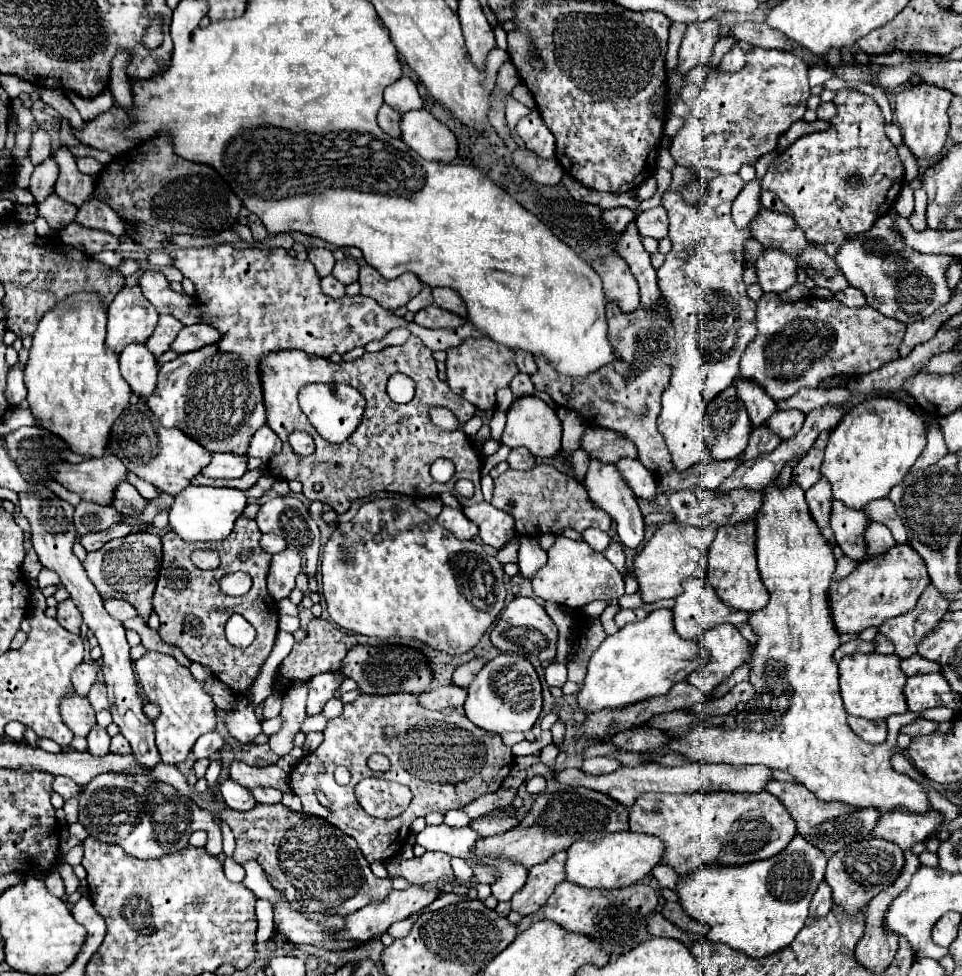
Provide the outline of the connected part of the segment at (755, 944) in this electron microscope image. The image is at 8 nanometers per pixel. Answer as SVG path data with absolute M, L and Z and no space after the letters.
M802 836L776 856L746 866L704 866L678 880L678 896L686 914L708 924L708 938L730 944L752 958L766 958L790 946L808 918L814 888L824 880L826 856Z

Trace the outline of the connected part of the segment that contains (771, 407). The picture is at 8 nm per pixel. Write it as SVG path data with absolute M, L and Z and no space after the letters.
M738 376L732 384L738 392L738 398L748 410L752 426L760 426L770 414L774 414L776 402L770 396L766 396L766 392L762 392L760 384L754 384L754 380L742 380L742 376Z

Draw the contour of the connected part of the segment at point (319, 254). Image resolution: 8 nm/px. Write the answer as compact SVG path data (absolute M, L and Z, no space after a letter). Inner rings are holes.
M312 248L312 250L308 250L308 260L314 264L314 268L316 268L320 278L328 276L332 272L332 268L334 268L334 256L326 248Z

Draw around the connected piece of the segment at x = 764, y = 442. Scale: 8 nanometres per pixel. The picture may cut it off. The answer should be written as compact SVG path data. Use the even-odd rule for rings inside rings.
M760 426L760 428L754 428L752 434L750 434L750 442L748 442L748 448L746 452L742 454L744 460L754 460L754 456L762 456L766 452L772 452L782 440L770 432L766 426Z

